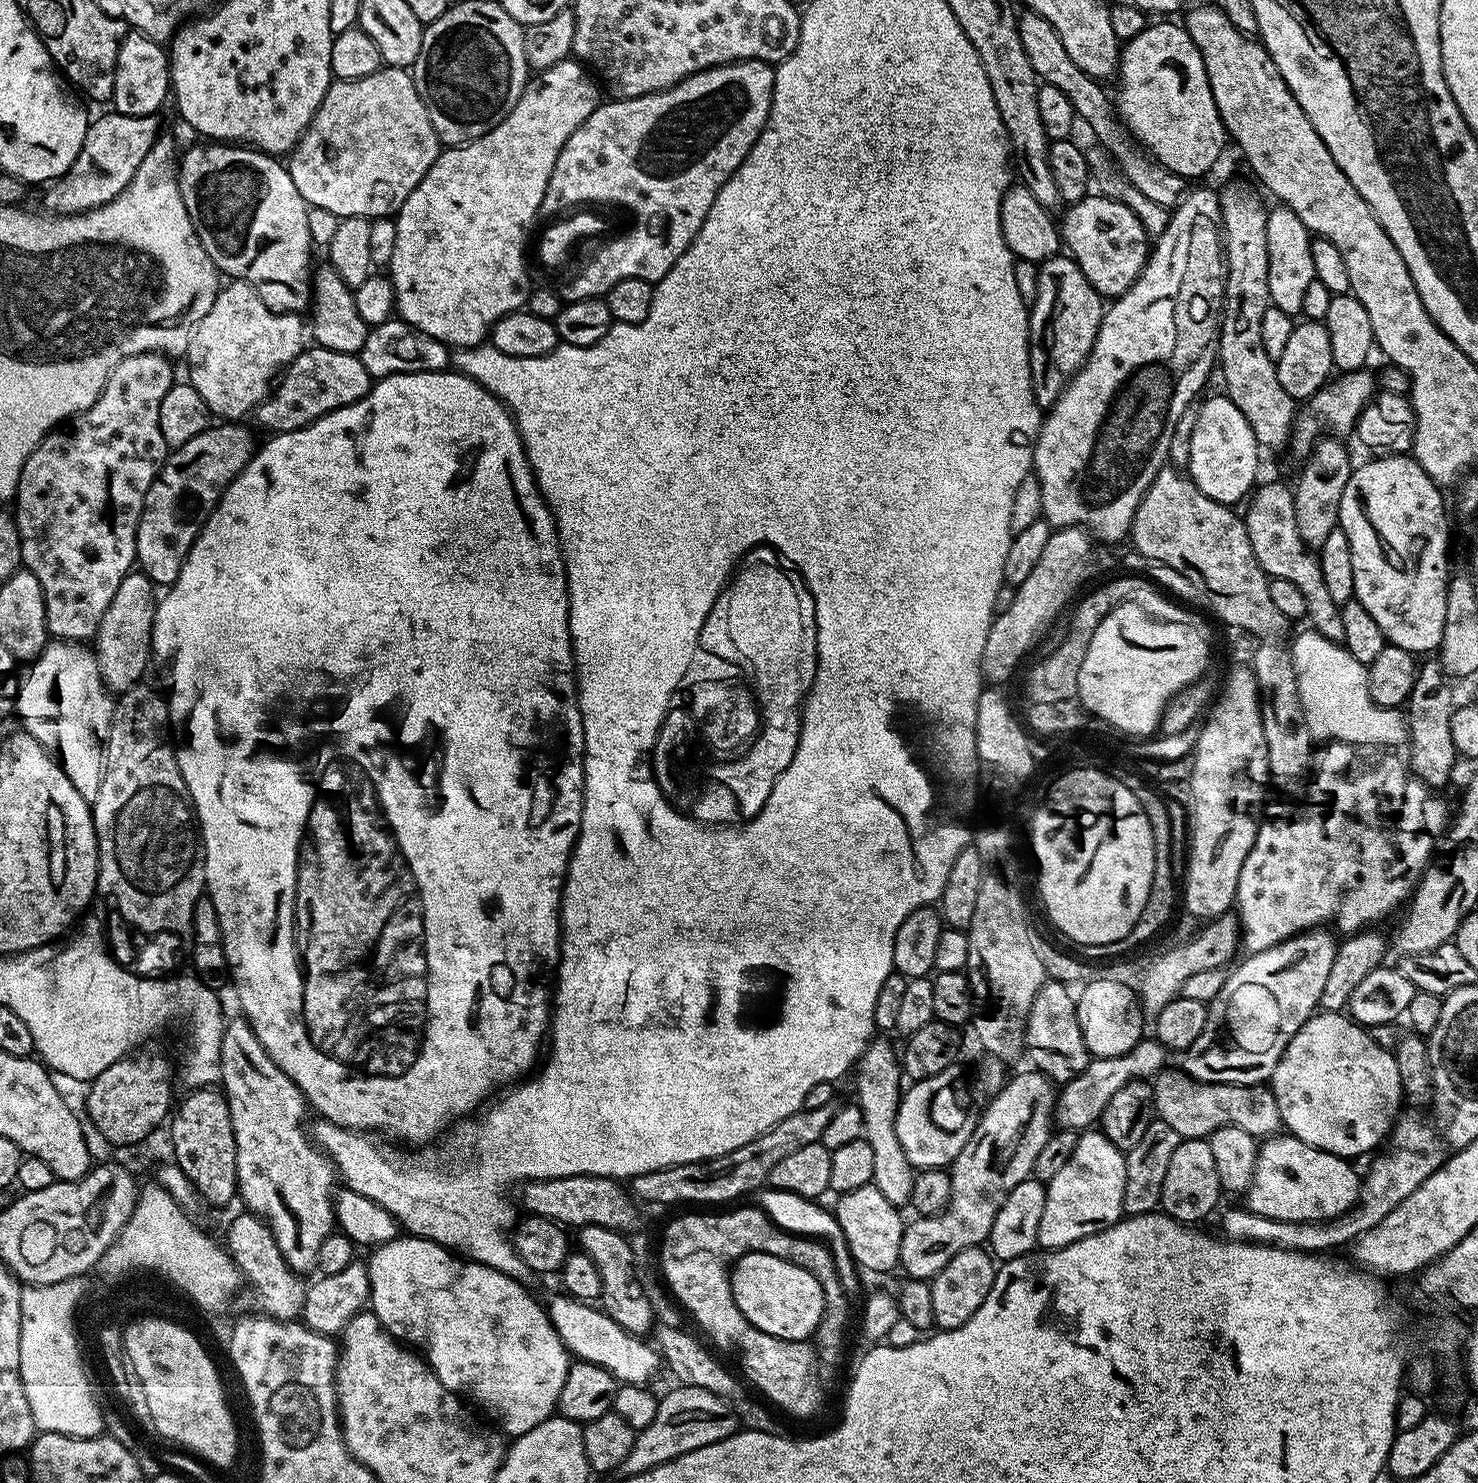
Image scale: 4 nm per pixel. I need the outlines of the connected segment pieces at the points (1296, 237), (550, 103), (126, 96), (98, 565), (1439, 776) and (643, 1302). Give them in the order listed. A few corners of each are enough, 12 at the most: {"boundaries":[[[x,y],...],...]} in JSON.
{"boundaries":[[[1283,206],[1266,218],[1268,299],[1299,317],[1313,237]],[[579,60],[448,146],[394,217],[399,319],[477,348],[527,305]],[[125,31],[111,107],[154,116],[170,96],[165,45]],[[172,364],[114,366],[22,466],[23,567],[91,641],[170,451]],[[1439,659],[1419,665],[1406,763],[1433,790],[1458,763],[1458,706]],[[579,1229],[602,1278],[602,1311],[647,1337],[655,1314],[623,1231]]]}

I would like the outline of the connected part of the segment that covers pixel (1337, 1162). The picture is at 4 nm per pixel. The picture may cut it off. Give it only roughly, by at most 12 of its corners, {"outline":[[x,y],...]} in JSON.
{"outline":[[1291,1134],[1257,1147],[1249,1212],[1333,1220],[1360,1197],[1343,1156]]}

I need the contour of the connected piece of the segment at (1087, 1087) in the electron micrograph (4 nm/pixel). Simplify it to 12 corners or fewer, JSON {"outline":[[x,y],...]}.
{"outline":[[1155,1038],[1089,1059],[1056,1098],[1060,1128],[1099,1125],[1131,1080],[1151,1081],[1170,1059]]}

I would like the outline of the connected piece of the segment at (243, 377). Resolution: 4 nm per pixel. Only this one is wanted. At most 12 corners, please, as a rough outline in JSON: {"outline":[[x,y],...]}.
{"outline":[[229,281],[189,336],[188,382],[239,421],[305,347],[297,313]]}

